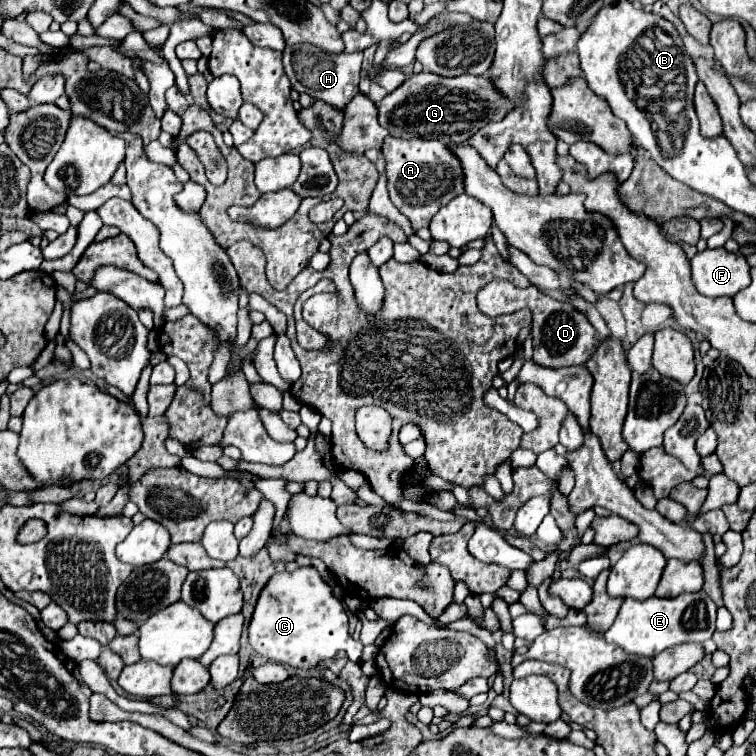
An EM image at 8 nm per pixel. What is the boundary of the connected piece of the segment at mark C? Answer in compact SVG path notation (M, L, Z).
M299 566L293 572L277 572L269 578L269 582L263 586L259 600L255 604L255 612L249 624L249 644L257 654L263 658L299 668L299 670L313 670L317 668L325 658L335 658L339 650L347 650L349 660L357 662L361 658L363 644L351 640L349 636L349 616L339 598L335 598L333 588L321 578L321 574L315 570L315 566Z

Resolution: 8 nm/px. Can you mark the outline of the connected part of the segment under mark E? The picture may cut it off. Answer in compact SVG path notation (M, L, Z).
M705 592L697 594L681 594L677 598L657 598L649 600L625 600L617 620L605 632L605 640L623 648L629 654L639 654L653 658L657 652L663 652L671 646L687 644L687 642L705 642L715 632L715 612L717 606Z

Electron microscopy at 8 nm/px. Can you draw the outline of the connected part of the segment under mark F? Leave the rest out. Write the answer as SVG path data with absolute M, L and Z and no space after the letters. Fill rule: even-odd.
M707 248L703 252L697 252L691 258L691 276L695 282L695 288L711 298L717 296L735 296L739 290L747 288L751 284L751 276L749 276L749 264L745 262L743 256L739 254L731 254L725 248Z

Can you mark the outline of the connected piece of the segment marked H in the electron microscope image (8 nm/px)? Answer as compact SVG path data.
M307 44L283 50L283 66L285 74L291 80L291 86L297 92L307 92L311 98L325 100L327 104L339 110L343 110L345 104L349 104L349 100L359 92L357 84L359 84L361 60L363 52L353 52L353 54L343 52L343 56L325 56L325 52Z

